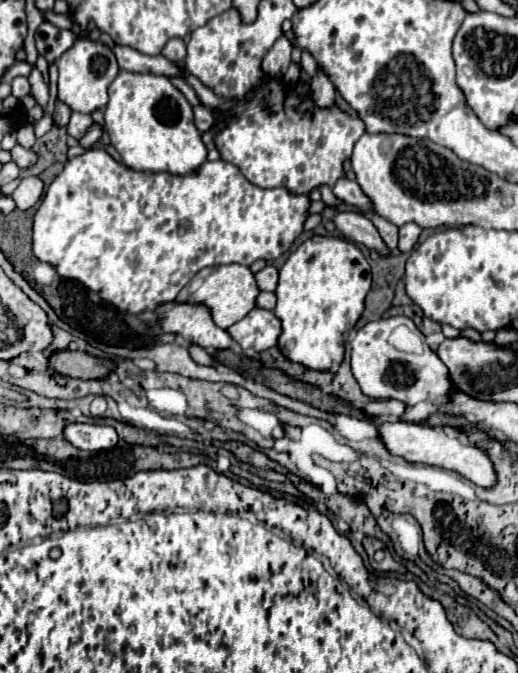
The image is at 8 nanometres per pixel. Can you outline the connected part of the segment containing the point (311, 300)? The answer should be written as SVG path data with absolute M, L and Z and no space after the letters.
M314 235L306 239L280 269L280 281L276 287L276 309L274 315L282 321L282 335L278 339L280 351L290 359L308 369L326 371L332 369L334 363L340 363L344 357L344 345L348 341L350 329L356 325L364 311L364 299L370 289L370 265L362 251L340 237L332 235Z

